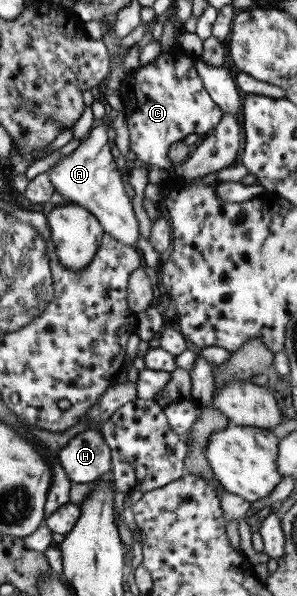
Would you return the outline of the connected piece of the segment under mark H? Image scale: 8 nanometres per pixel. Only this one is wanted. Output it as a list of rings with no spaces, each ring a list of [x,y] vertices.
[[[89,429],[77,434],[57,453],[71,482],[83,484],[109,475],[111,449],[99,430]]]

